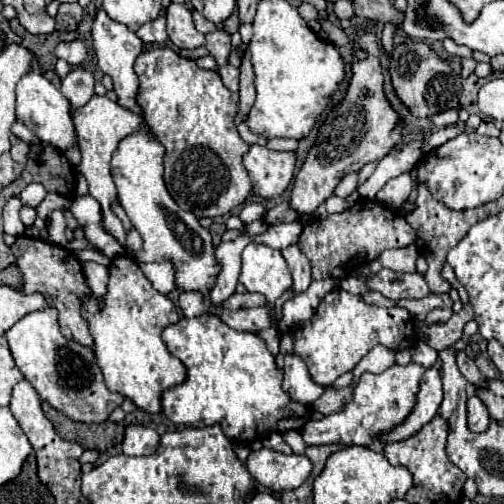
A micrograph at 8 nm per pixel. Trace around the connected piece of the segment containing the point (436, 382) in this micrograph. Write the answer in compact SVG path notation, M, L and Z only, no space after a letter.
M430 367L426 369L420 381L418 403L414 411L408 415L408 419L402 425L398 425L390 433L384 433L380 441L390 443L390 441L398 441L398 439L406 439L414 435L422 425L426 425L438 413L440 403L442 403L442 373L436 367Z

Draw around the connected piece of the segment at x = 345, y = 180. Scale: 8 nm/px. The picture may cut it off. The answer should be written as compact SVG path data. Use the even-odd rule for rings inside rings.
M348 173L348 175L342 177L342 181L338 183L338 187L336 187L334 193L338 197L348 197L356 187L358 187L358 173Z

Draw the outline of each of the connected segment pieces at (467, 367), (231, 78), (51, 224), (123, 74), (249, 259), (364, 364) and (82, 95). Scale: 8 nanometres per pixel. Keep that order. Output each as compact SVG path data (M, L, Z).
M458 351L456 353L456 363L458 363L458 369L460 373L474 385L474 387L480 387L486 383L486 377L478 371L478 367L474 365L474 359L468 357L464 351Z
M226 65L226 67L220 67L218 73L220 73L224 85L226 85L230 91L238 91L238 75L240 75L240 71L238 71L236 67Z
M52 211L48 217L48 241L56 243L60 247L66 247L68 239L66 239L64 231L66 231L66 221L64 221L62 211Z
M100 9L96 13L96 17L94 17L94 23L92 23L92 41L94 41L94 51L96 51L96 57L98 57L98 67L104 73L108 73L112 77L112 81L114 81L114 93L118 95L116 103L142 117L142 109L140 109L140 105L136 101L138 89L140 89L140 81L138 81L138 75L134 73L136 57L142 51L142 41L124 23L118 23L118 21L110 19L104 9Z
M262 243L246 245L242 253L240 283L252 293L256 291L266 295L271 313L274 314L273 325L277 326L275 302L292 287L292 277L280 249L272 249Z
M378 345L374 347L354 369L354 379L358 379L358 375L362 371L370 371L370 373L382 373L386 371L388 367L394 365L394 349L388 349L384 345Z
M72 69L64 79L62 79L62 93L70 101L72 111L78 107L86 105L92 95L94 95L94 75L86 69Z

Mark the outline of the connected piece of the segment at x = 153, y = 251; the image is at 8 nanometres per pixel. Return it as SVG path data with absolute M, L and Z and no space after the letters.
M148 123L140 125L136 133L124 137L118 143L118 149L112 155L110 161L110 173L118 191L118 201L124 207L132 227L140 233L144 245L142 251L136 255L142 263L154 263L154 261L170 261L174 267L174 281L176 287L182 291L200 291L204 297L206 309L216 315L220 321L224 321L228 327L238 331L256 333L262 327L270 327L270 311L268 307L254 307L254 309L224 309L216 307L210 301L210 289L216 283L216 277L220 273L220 263L214 257L214 245L208 229L204 229L198 223L198 217L190 211L184 211L176 205L176 201L170 197L166 183L162 179L164 173L164 147L150 129Z

